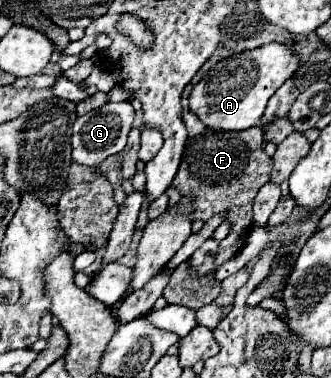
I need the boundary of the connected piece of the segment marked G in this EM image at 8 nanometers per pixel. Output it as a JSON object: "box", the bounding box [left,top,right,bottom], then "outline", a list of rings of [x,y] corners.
{"box":[71,102,135,166],"outline":[[[107,102],[101,108],[79,116],[73,124],[73,136],[71,136],[73,160],[83,166],[95,166],[95,164],[103,162],[103,158],[121,152],[123,146],[127,144],[127,134],[131,130],[133,116],[135,116],[135,112],[129,102]]]}

